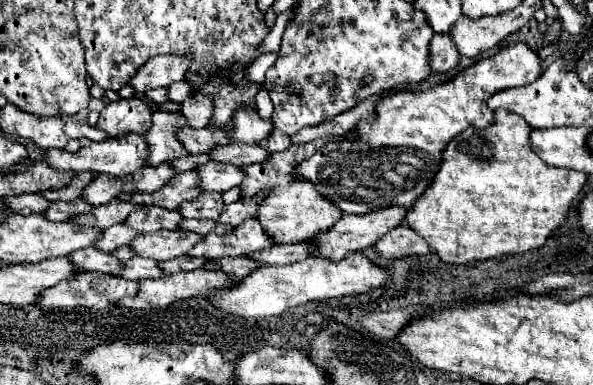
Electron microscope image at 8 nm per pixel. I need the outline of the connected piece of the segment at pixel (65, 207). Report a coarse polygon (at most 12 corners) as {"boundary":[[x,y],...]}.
{"boundary":[[82,198],[54,202],[44,218],[64,222],[76,214],[90,212]]}

